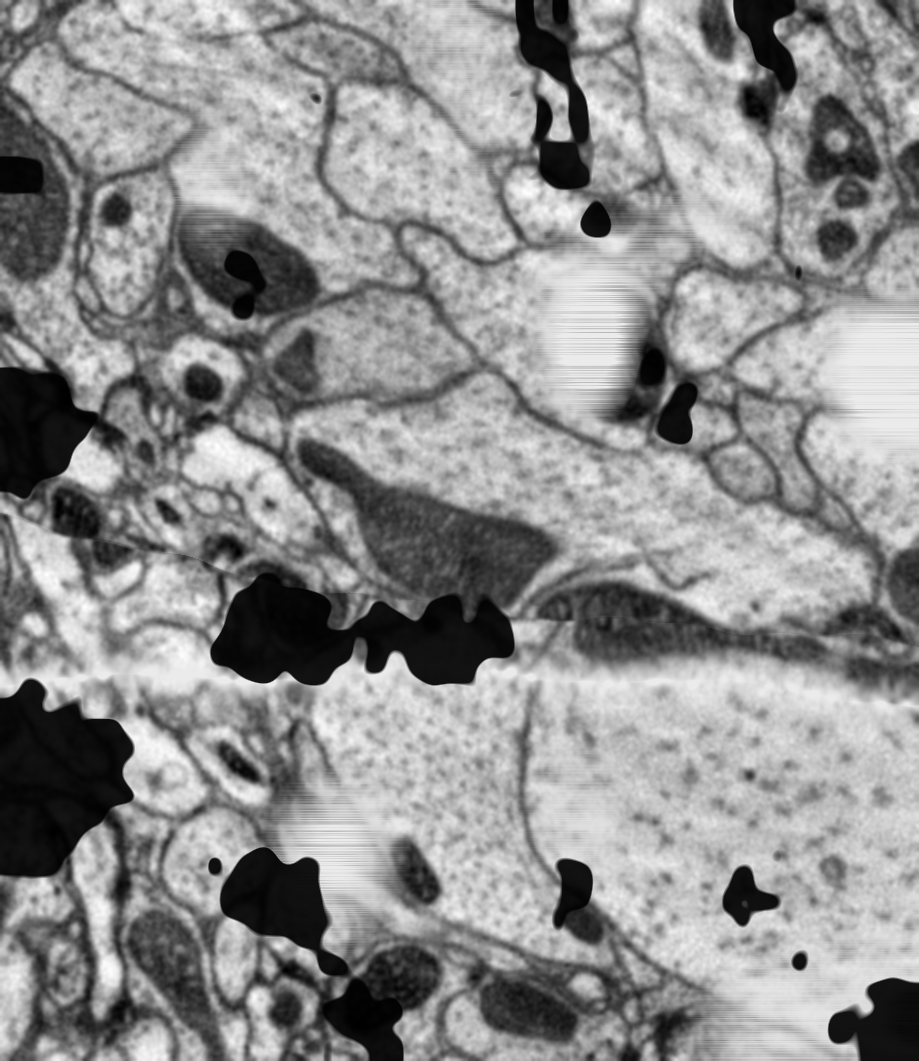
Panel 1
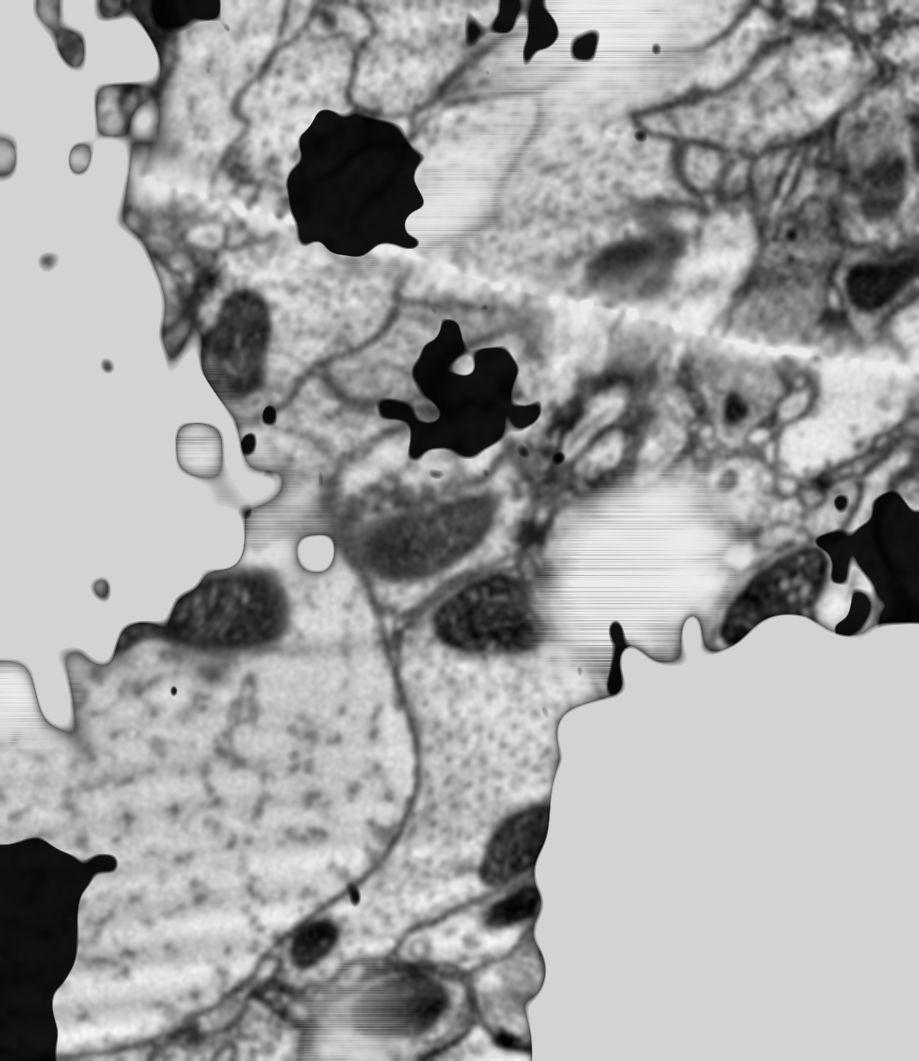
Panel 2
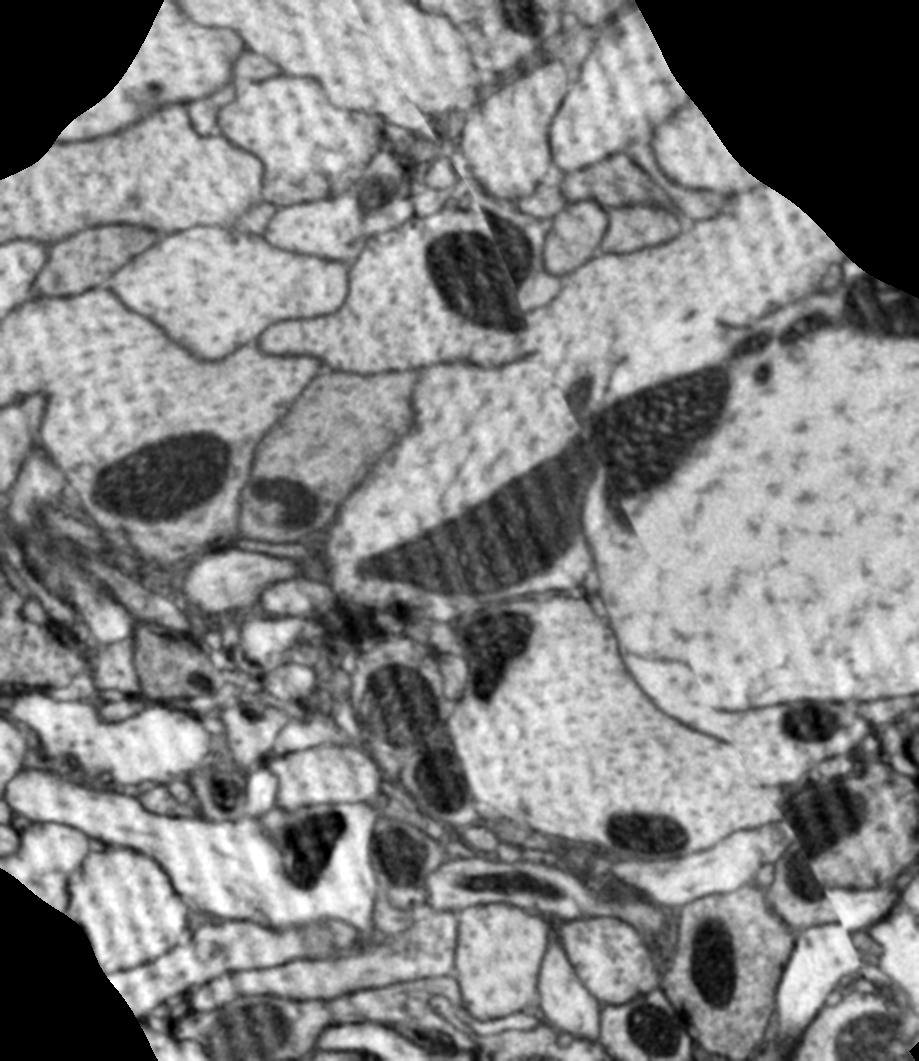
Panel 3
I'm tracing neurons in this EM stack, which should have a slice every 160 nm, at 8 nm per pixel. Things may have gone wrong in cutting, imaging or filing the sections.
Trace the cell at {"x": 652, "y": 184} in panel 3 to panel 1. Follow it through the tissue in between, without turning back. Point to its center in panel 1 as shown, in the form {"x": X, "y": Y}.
{"x": 774, "y": 428}

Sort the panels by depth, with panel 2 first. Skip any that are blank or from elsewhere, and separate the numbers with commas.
2, 3, 1

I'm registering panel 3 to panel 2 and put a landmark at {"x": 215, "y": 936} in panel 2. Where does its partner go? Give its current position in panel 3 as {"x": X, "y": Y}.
{"x": 902, "y": 643}

